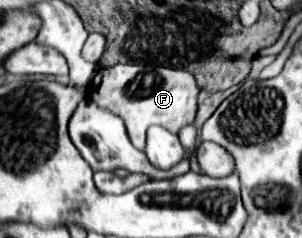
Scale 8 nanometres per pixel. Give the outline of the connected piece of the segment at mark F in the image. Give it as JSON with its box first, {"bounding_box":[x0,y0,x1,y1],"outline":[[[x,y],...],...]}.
{"bounding_box":[91,64,199,150],"outline":[[[115,64],[111,68],[99,68],[91,84],[91,98],[101,108],[123,118],[133,146],[143,150],[145,132],[149,126],[159,124],[177,134],[185,124],[191,124],[195,120],[199,86],[195,76],[185,70],[149,64]]]}

